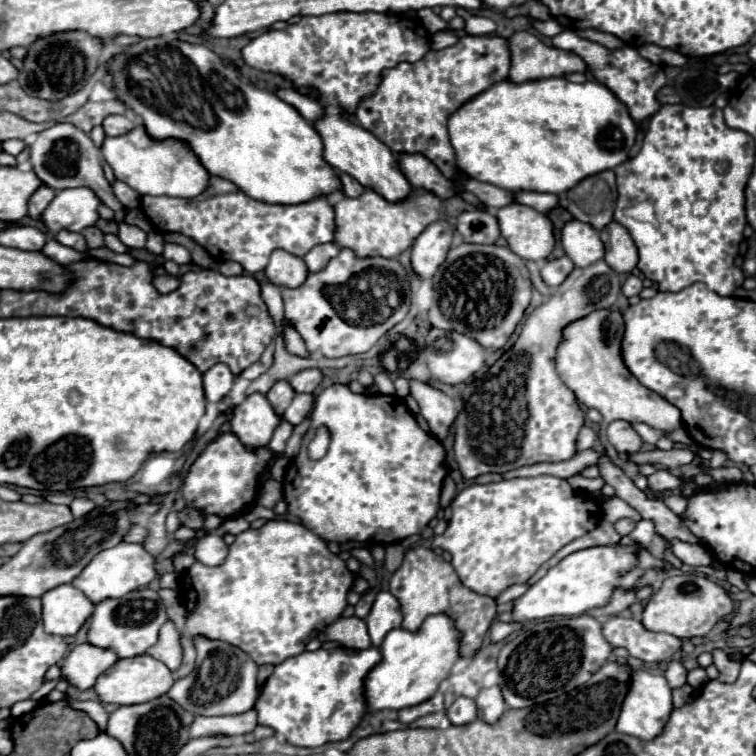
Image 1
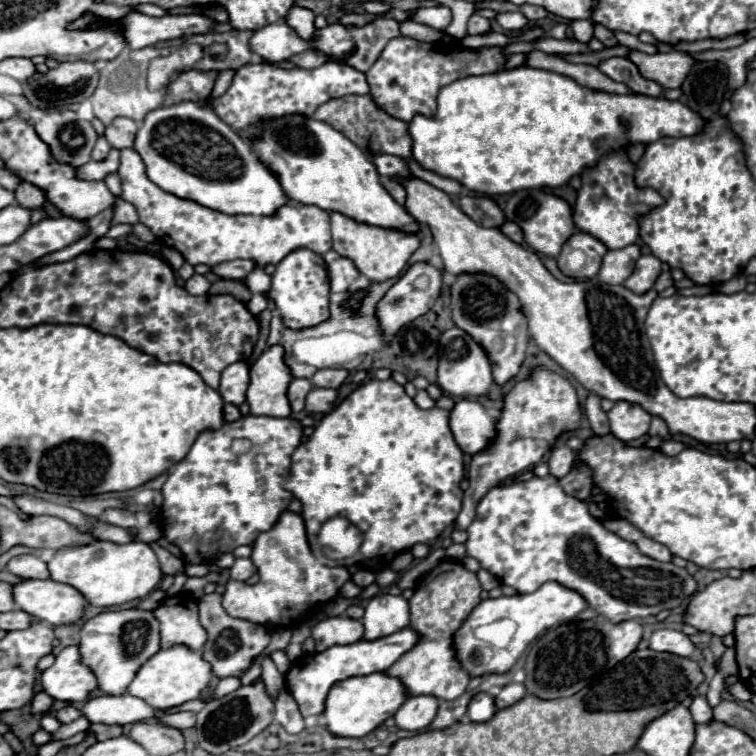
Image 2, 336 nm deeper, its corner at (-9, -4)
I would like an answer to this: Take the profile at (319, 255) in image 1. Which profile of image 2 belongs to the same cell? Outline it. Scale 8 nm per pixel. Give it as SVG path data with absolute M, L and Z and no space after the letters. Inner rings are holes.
M326 251L322 255L322 259L326 261L328 275L330 275L330 291L332 293L348 291L348 287L360 275L358 269L354 267L354 263L350 259L346 259L346 257L340 257L336 251Z

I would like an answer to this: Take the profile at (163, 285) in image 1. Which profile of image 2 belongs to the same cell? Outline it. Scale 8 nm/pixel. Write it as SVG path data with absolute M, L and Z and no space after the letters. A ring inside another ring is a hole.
M192 275L184 287L190 295L206 295L210 289L210 281L204 275Z

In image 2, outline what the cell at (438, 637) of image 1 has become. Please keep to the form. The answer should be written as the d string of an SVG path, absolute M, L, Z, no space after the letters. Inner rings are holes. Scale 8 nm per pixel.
M370 673L364 677L350 677L336 683L326 699L324 717L328 721L328 731L338 737L364 737L372 733L386 719L394 717L398 707L406 701L410 693L400 679L394 679L386 673Z

